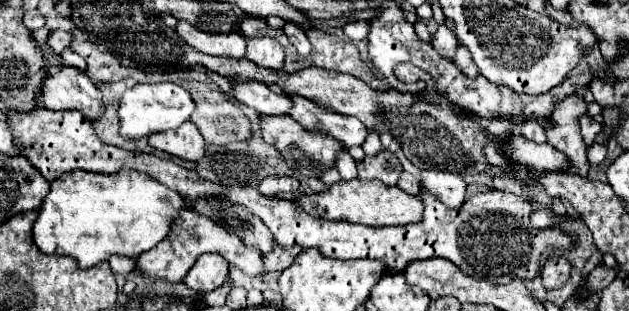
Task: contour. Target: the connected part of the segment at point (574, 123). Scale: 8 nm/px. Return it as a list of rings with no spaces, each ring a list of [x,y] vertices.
[[[570,95],[562,103],[556,105],[552,113],[554,127],[546,131],[548,143],[558,149],[560,153],[566,153],[570,159],[570,169],[576,175],[588,173],[588,159],[586,159],[586,143],[580,135],[580,115],[586,113],[586,101],[580,95]]]

